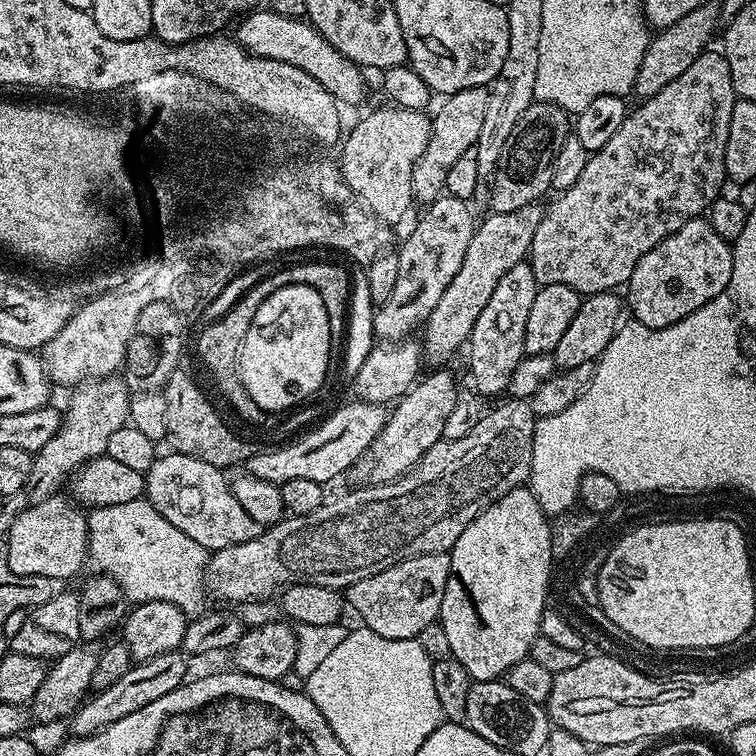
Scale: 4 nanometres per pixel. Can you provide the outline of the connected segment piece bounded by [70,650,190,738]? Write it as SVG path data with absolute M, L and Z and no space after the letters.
M180 650L158 654L156 658L133 663L132 668L126 670L126 674L118 678L118 682L114 682L114 686L89 695L72 713L70 717L71 735L76 738L93 736L106 726L118 722L118 718L124 718L126 714L132 714L134 710L142 710L142 706L150 706L150 702L162 698L162 694L170 694L170 690L185 683L189 675L187 674L188 663L190 663L189 657Z

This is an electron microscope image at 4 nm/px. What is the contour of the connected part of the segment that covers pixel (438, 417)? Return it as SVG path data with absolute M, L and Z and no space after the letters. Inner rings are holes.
M436 370L433 376L425 375L417 380L407 394L395 401L391 409L393 412L387 413L384 429L374 438L372 446L348 469L346 476L353 480L353 485L389 484L391 480L397 480L424 457L430 446L444 439L443 430L446 420L453 413L458 384L450 373L440 371L444 370Z

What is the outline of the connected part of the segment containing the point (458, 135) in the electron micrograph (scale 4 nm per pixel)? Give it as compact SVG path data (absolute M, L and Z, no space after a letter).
M467 88L443 97L444 105L432 116L430 142L422 152L422 158L414 166L412 175L412 198L417 205L433 204L446 192L446 174L454 166L454 161L476 146L482 121L486 119L486 109L490 102L488 88Z

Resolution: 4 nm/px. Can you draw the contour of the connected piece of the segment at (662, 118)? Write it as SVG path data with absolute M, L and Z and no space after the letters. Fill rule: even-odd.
M720 50L701 52L700 56L694 58L694 63L679 78L674 78L674 82L670 82L670 86L662 86L662 90L658 90L658 94L641 99L640 105L637 108L633 107L629 111L628 117L622 122L622 126L618 126L614 138L610 138L610 142L606 142L606 146L602 146L602 150L589 155L586 170L582 170L578 182L574 182L574 186L559 193L555 197L557 200L552 205L549 203L545 207L542 222L538 222L538 230L532 239L532 249L528 251L526 257L527 263L532 265L532 273L537 285L570 286L575 292L580 293L581 297L619 289L619 284L620 287L627 285L630 274L634 274L634 266L638 266L640 259L650 250L654 250L654 246L658 246L658 242L662 242L670 234L674 234L674 230L682 230L682 226L686 226L686 222L703 217L707 213L708 207L722 194L723 188L720 187L726 184L724 175L726 134L730 134L730 114L734 110L737 99L734 82L730 82L730 66L726 62L723 51Z

